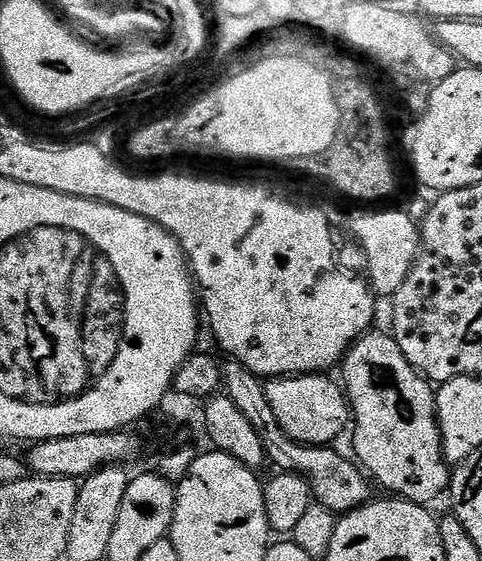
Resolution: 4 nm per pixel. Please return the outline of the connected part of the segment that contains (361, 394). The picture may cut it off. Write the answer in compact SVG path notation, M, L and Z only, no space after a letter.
M371 331L359 337L342 358L341 369L340 381L350 402L357 464L375 482L391 489L391 494L407 501L430 503L433 497L443 496L452 469L442 454L435 386L408 363L389 332Z

